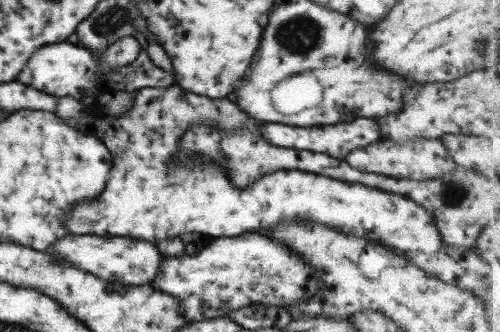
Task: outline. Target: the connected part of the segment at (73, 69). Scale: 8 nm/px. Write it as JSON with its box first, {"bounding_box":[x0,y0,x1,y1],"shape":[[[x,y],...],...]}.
{"bounding_box":[16,37,142,100],"shape":[[[132,37],[115,40],[103,54],[95,54],[93,50],[88,50],[79,44],[76,46],[76,44],[62,41],[60,44],[52,44],[52,46],[41,46],[26,60],[24,70],[20,70],[20,74],[16,76],[16,82],[52,96],[69,96],[79,100],[80,97],[102,91],[96,83],[96,74],[100,74],[102,70],[112,70],[112,68],[116,70],[128,66],[142,50],[136,39]]]}

